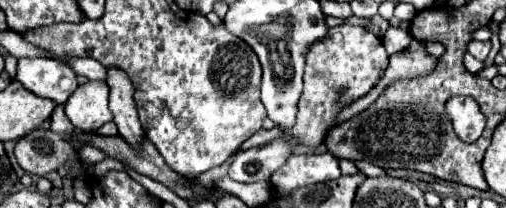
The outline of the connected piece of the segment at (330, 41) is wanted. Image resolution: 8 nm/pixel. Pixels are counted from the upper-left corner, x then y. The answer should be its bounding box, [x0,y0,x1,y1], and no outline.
[229,24,389,182]

